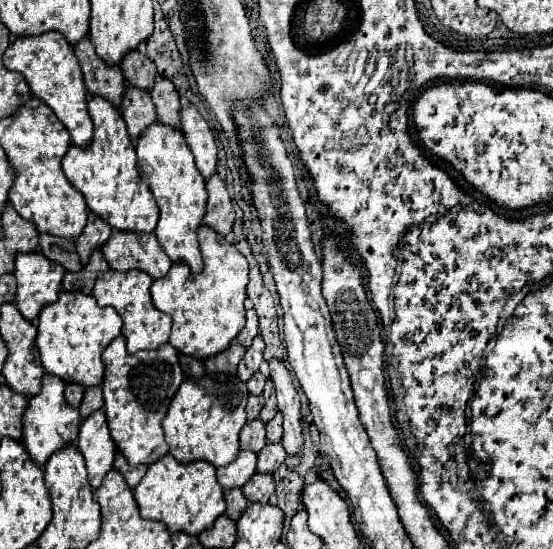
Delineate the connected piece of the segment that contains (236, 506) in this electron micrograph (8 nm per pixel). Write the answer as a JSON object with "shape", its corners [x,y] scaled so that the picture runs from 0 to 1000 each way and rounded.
{"shape":[[[427,891],[427,894],[409,894],[405,898],[405,909],[409,909],[409,938],[423,949],[434,945],[434,938],[441,934],[441,927],[448,923],[448,913],[438,898],[438,891]]]}

